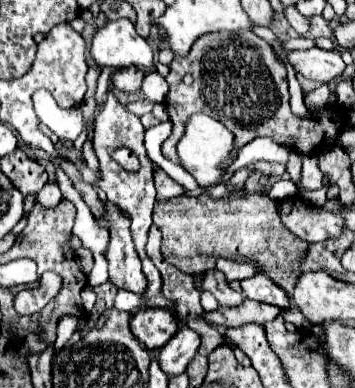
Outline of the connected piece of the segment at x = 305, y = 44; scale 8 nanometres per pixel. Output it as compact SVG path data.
M305 37L292 38L288 41L281 42L281 44L287 51L309 49L315 46L313 39Z

